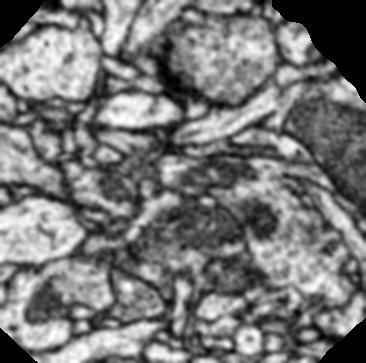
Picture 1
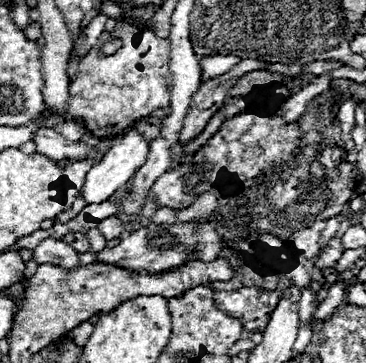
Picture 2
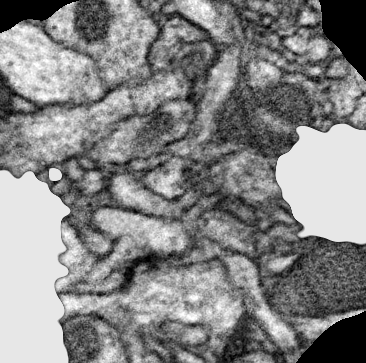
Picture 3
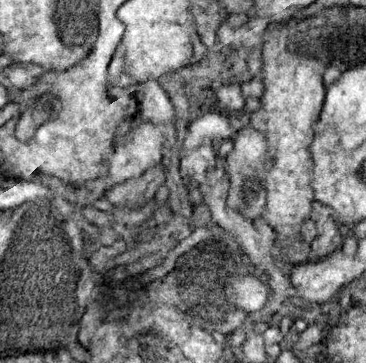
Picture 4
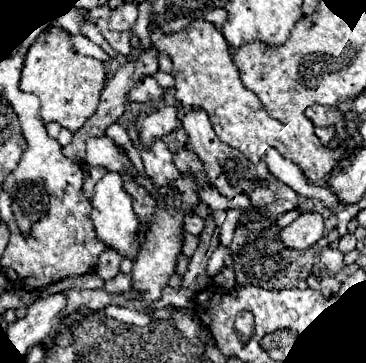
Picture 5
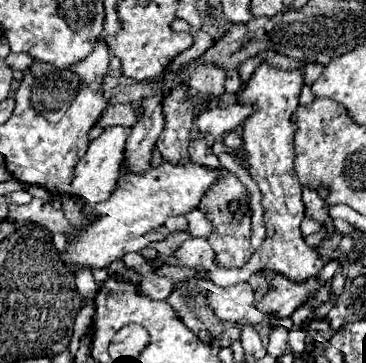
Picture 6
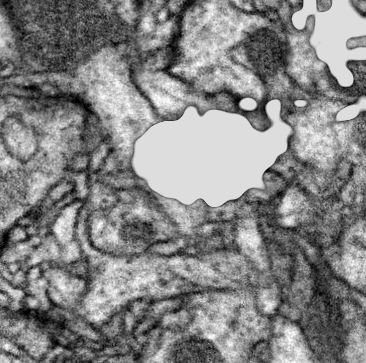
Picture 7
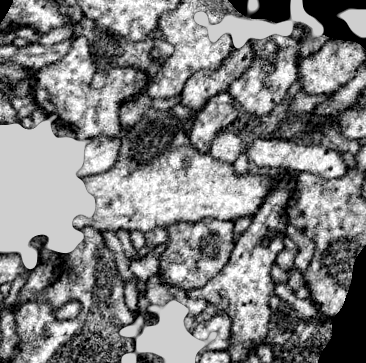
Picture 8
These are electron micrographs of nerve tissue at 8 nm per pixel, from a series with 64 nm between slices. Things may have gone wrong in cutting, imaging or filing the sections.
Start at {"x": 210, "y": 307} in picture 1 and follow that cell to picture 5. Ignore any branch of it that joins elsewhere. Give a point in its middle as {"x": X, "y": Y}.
{"x": 307, "y": 230}

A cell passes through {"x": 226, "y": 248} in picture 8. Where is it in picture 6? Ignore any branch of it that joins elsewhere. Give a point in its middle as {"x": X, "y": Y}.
{"x": 228, "y": 206}

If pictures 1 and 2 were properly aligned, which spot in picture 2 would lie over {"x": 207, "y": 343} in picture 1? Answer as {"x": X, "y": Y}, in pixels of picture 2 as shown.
{"x": 337, "y": 271}

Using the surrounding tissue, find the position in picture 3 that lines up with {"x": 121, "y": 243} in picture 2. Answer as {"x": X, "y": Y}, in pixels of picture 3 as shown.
{"x": 99, "y": 161}

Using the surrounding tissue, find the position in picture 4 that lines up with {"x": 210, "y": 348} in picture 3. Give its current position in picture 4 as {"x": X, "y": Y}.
{"x": 7, "y": 136}

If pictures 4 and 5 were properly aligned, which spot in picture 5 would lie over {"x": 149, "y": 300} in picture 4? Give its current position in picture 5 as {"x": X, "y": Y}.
{"x": 238, "y": 300}

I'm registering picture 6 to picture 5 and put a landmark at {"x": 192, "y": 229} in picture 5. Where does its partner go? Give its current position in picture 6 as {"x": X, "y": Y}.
{"x": 167, "y": 219}

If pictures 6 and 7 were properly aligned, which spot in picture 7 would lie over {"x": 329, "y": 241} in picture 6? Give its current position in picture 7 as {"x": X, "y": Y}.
{"x": 123, "y": 332}

